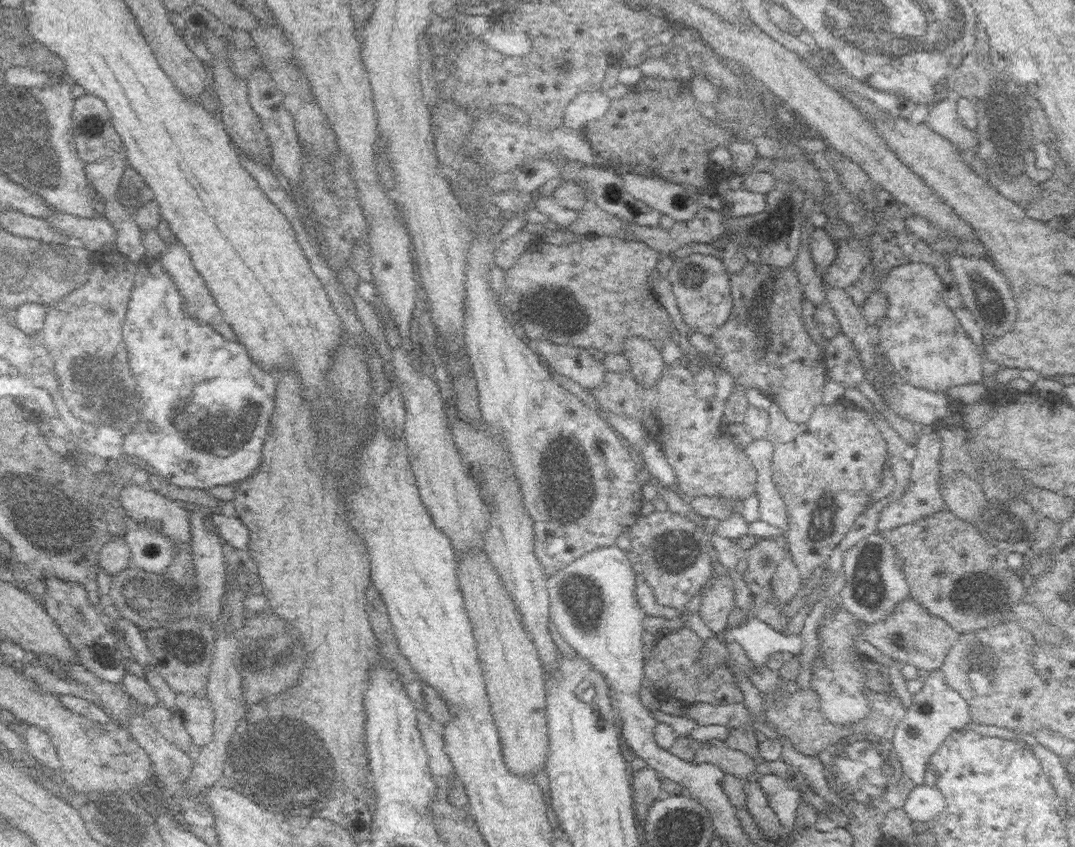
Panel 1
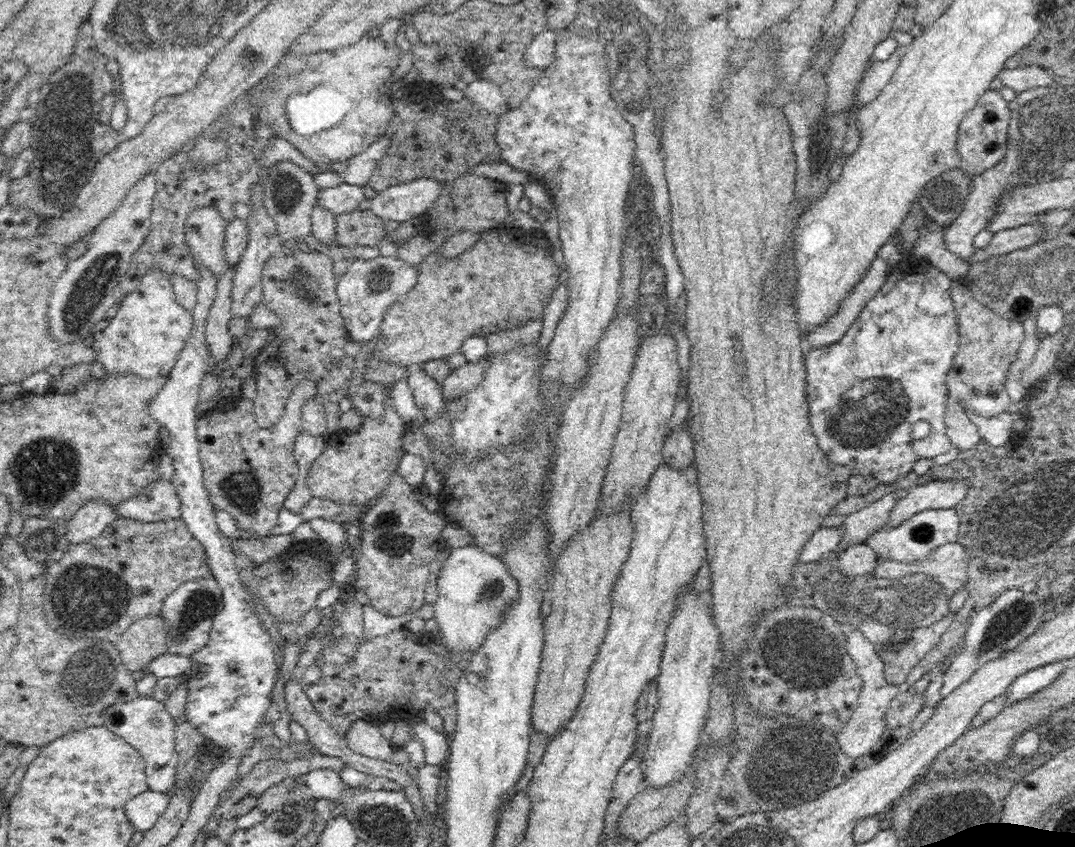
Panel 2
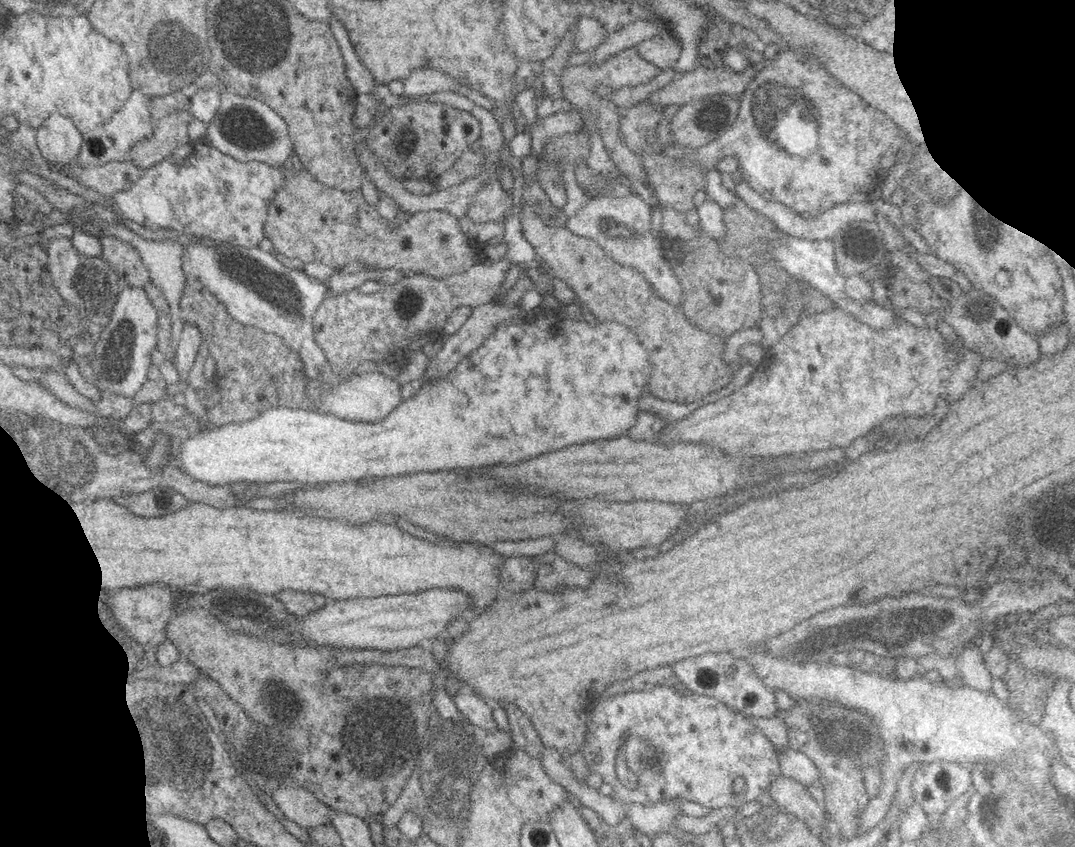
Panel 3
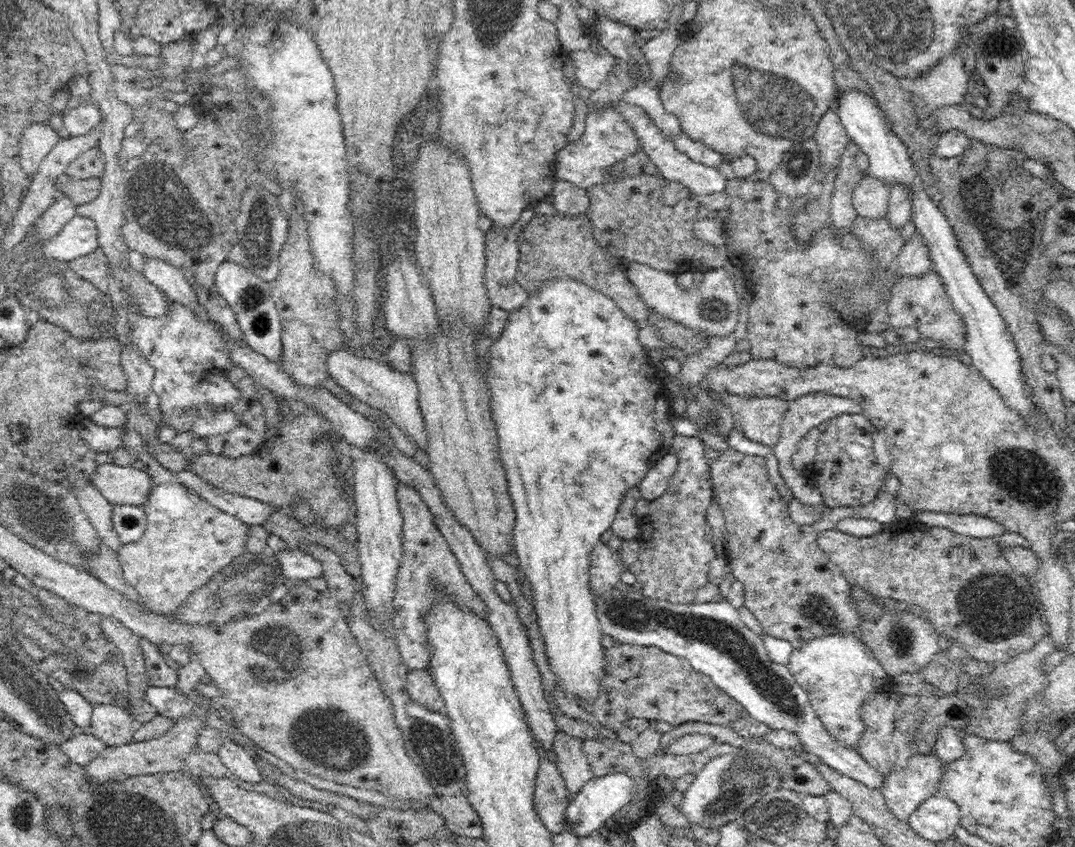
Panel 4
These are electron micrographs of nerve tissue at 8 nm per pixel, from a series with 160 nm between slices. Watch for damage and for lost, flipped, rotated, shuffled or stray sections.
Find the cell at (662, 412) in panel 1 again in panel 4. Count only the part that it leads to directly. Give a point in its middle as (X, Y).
(798, 594)

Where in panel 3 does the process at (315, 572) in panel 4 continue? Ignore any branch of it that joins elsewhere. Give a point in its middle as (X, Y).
(474, 709)

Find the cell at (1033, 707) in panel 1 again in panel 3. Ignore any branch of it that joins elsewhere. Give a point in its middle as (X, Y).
(160, 25)

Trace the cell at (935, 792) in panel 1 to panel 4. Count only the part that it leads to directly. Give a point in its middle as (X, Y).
(937, 819)

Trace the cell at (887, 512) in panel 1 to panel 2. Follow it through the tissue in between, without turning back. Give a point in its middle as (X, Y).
(159, 502)

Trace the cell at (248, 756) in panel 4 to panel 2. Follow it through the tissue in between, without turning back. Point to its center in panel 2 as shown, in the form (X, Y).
(867, 723)

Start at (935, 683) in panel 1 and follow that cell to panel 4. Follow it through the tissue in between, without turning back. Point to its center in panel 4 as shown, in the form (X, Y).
(904, 791)

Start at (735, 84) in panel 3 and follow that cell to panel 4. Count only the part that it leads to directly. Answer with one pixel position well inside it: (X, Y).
(830, 136)

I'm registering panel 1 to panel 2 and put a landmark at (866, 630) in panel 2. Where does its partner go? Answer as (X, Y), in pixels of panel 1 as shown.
(208, 630)

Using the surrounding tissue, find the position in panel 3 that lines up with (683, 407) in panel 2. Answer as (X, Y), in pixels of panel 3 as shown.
(589, 561)

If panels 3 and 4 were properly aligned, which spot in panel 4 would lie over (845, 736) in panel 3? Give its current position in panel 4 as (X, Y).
(158, 202)

